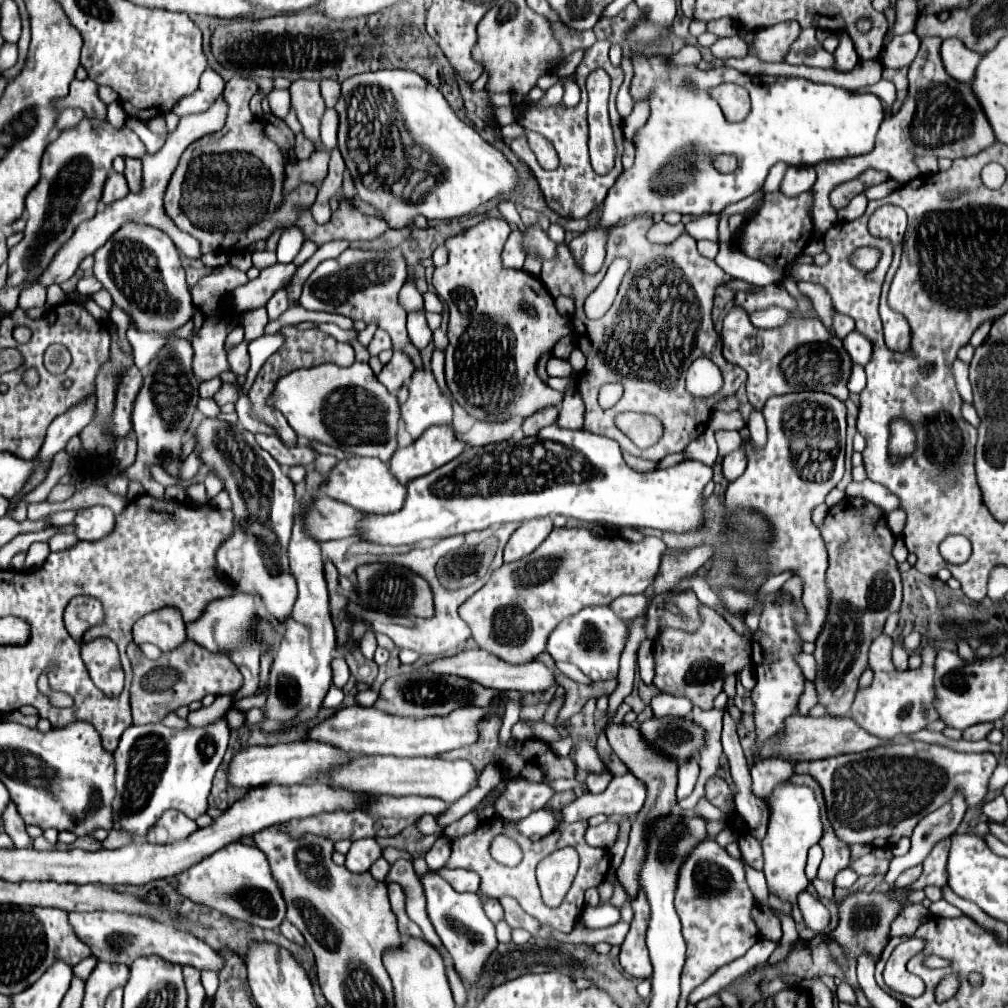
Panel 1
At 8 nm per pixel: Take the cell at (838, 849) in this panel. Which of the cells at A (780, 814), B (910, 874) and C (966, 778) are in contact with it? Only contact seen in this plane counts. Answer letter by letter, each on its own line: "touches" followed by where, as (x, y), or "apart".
A: touches (822, 825)
B: apart
C: touches (833, 829)

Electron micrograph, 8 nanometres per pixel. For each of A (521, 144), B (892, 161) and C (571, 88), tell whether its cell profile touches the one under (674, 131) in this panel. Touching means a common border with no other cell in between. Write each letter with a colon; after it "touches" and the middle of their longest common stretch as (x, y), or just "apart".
A: touches (611, 187)
B: touches (858, 154)
C: apart

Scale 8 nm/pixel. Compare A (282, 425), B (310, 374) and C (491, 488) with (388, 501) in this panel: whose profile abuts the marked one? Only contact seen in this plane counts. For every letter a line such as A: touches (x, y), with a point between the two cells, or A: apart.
A: apart
B: touches (369, 456)
C: touches (397, 509)

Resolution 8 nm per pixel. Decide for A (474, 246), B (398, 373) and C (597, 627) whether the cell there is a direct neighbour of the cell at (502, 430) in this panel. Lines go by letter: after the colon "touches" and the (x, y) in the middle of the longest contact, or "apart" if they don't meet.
A: touches (500, 421)
B: apart
C: apart

